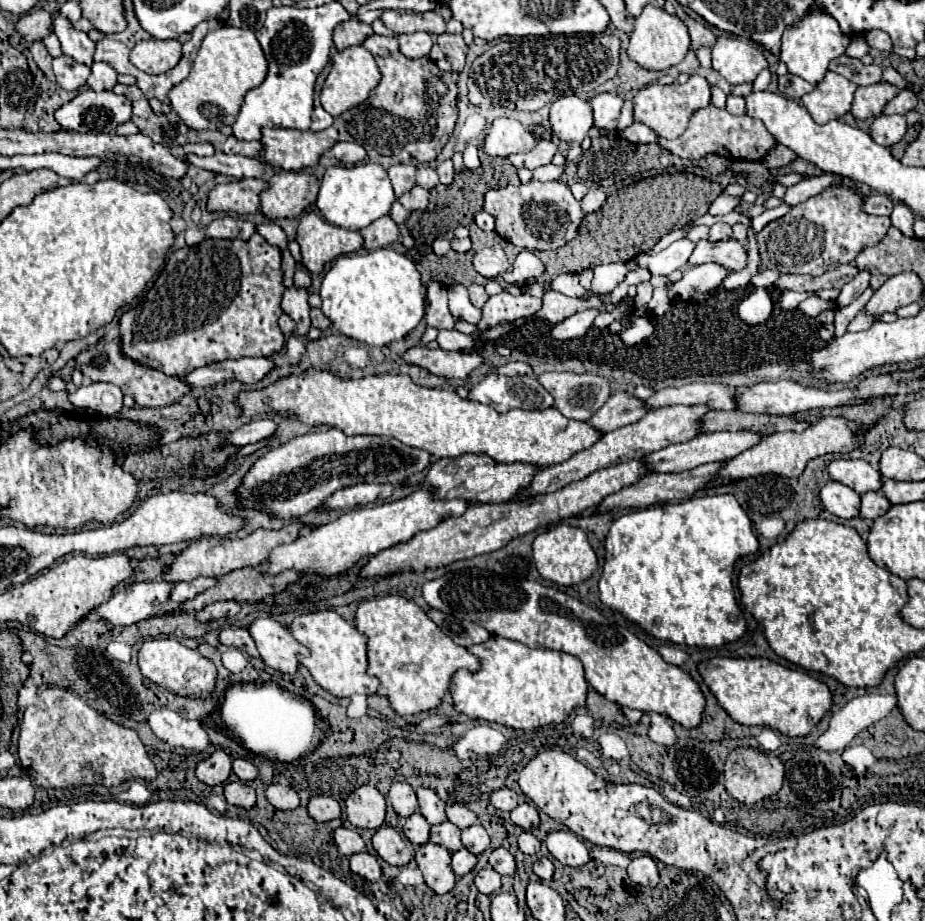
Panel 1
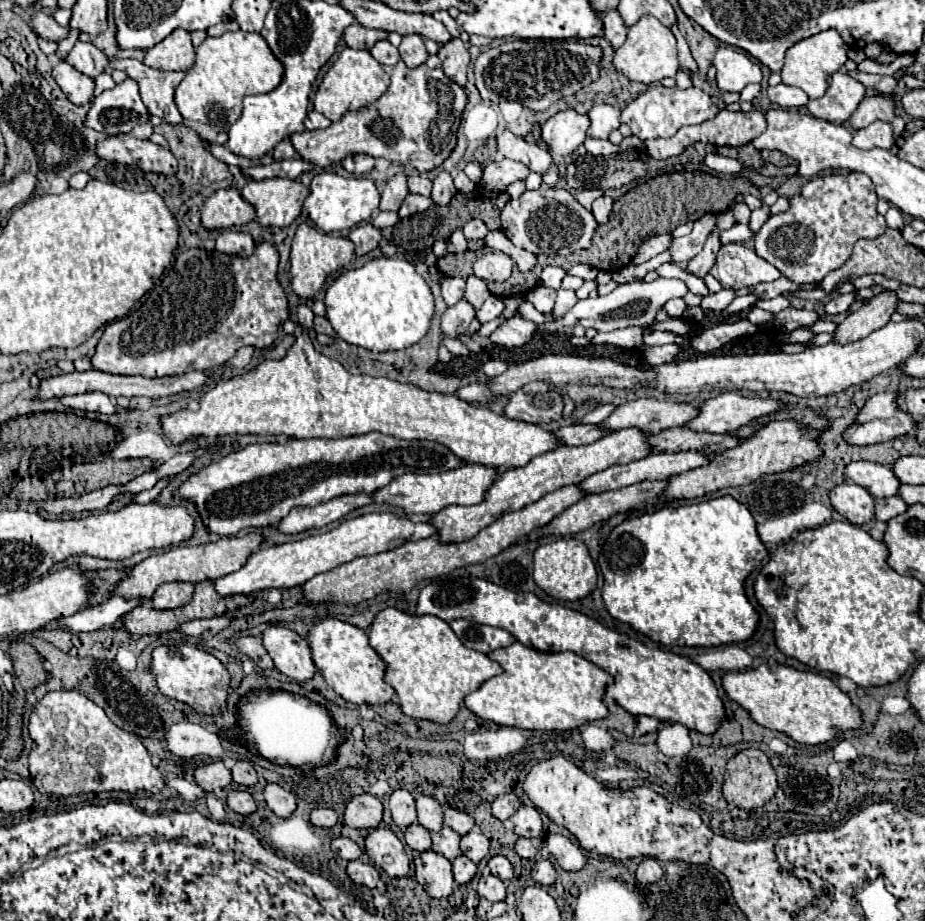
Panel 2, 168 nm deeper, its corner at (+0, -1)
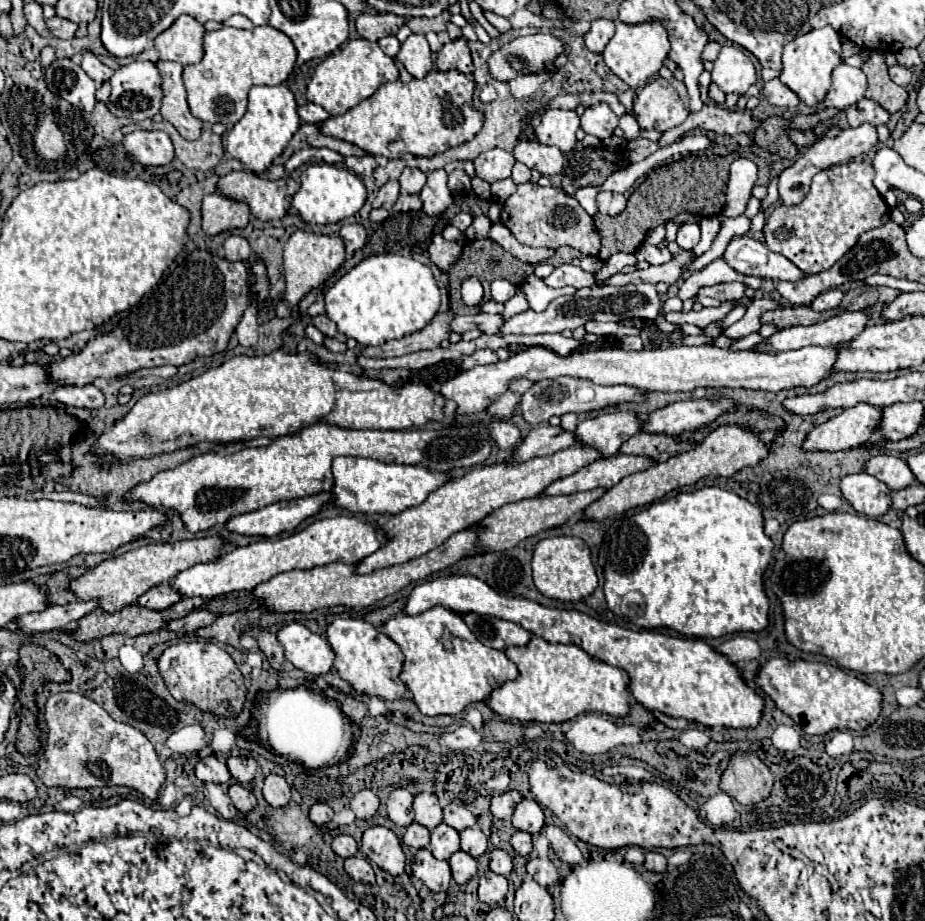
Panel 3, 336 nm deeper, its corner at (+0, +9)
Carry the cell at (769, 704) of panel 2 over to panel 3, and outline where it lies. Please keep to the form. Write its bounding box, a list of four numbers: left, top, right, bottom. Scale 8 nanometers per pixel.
[754,658,882,734]

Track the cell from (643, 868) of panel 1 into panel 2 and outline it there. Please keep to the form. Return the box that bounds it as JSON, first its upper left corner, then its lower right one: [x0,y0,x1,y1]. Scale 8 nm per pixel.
[636,858,662,884]

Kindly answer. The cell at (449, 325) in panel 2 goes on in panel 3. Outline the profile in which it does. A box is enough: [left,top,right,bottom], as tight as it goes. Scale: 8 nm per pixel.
[364,312,454,358]

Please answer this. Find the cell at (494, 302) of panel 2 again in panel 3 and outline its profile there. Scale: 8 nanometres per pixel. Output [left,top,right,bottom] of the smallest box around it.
[492,280,516,302]

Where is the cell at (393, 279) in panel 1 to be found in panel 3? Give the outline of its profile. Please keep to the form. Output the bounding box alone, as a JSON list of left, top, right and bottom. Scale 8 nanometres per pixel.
[324,254,440,346]

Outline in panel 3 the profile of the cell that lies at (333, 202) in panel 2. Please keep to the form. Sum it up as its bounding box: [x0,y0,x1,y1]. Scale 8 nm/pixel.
[292,164,366,224]

